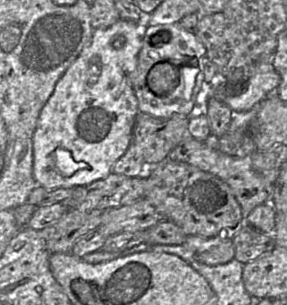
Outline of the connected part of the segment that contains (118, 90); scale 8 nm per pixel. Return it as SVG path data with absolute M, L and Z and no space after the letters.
M121 18L111 26L95 29L88 45L58 80L40 112L33 135L32 173L37 185L46 189L75 188L103 179L112 172L112 166L132 142L139 113L132 84L142 37L140 25Z

